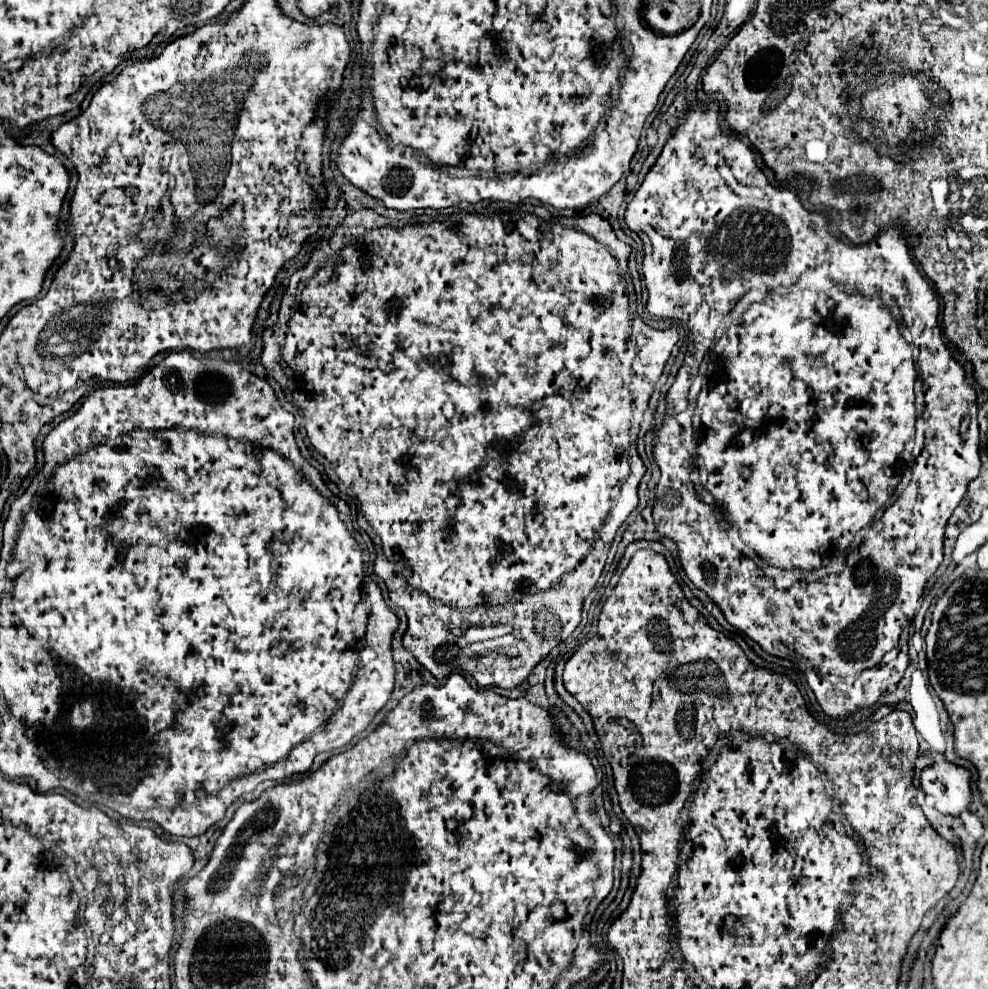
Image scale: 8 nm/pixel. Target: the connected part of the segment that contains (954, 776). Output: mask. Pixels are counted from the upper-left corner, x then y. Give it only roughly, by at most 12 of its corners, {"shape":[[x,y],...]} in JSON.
{"shape":[[937,760],[921,774],[921,788],[941,814],[971,806],[967,768]]}

